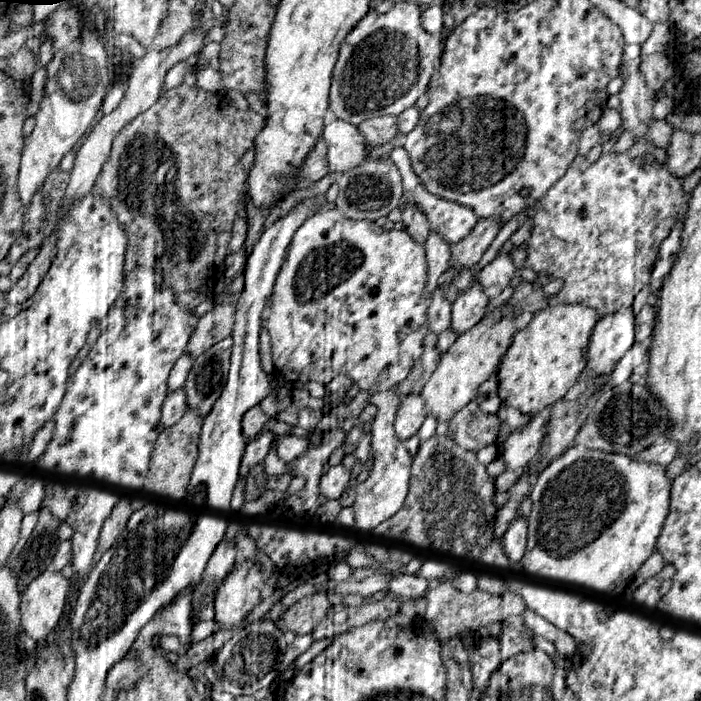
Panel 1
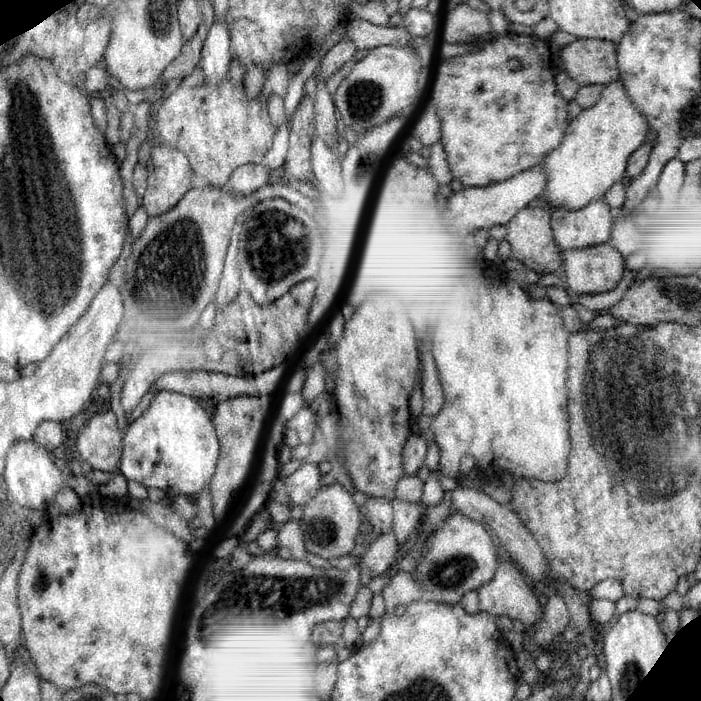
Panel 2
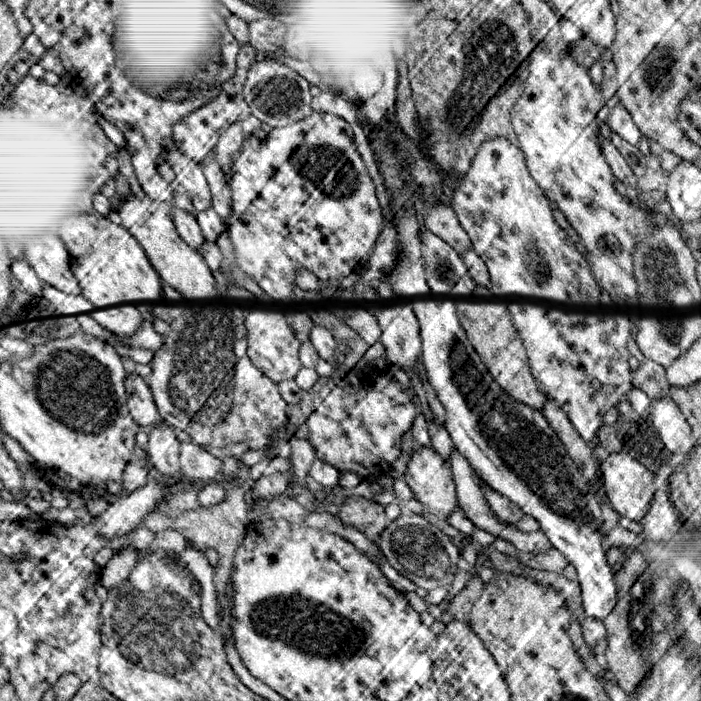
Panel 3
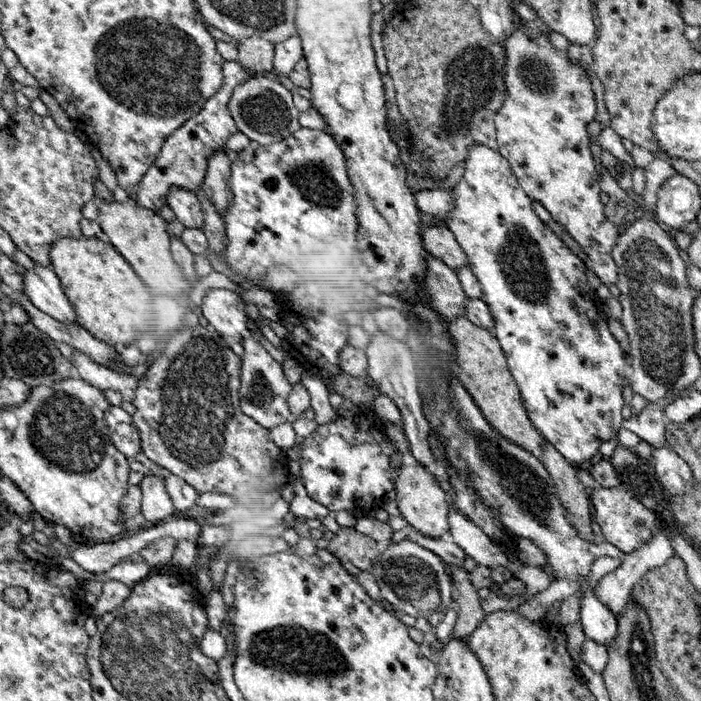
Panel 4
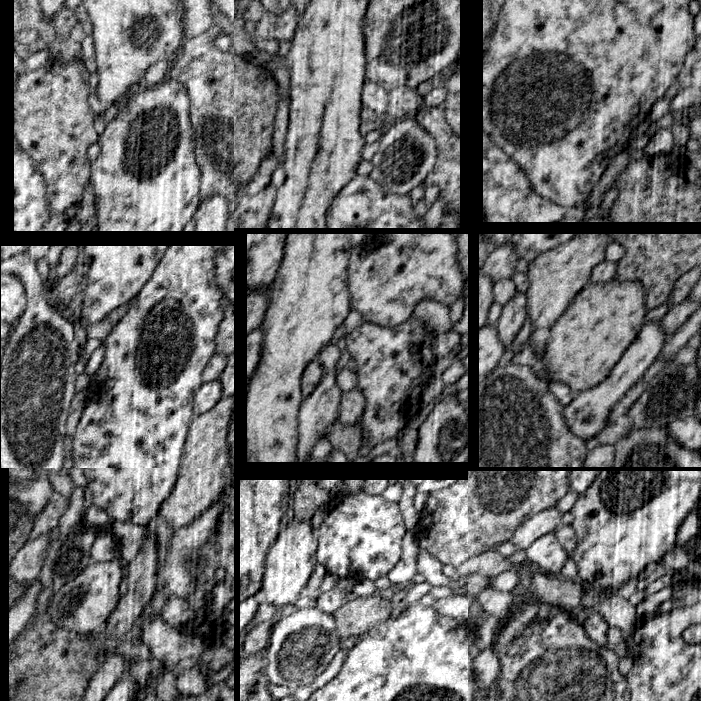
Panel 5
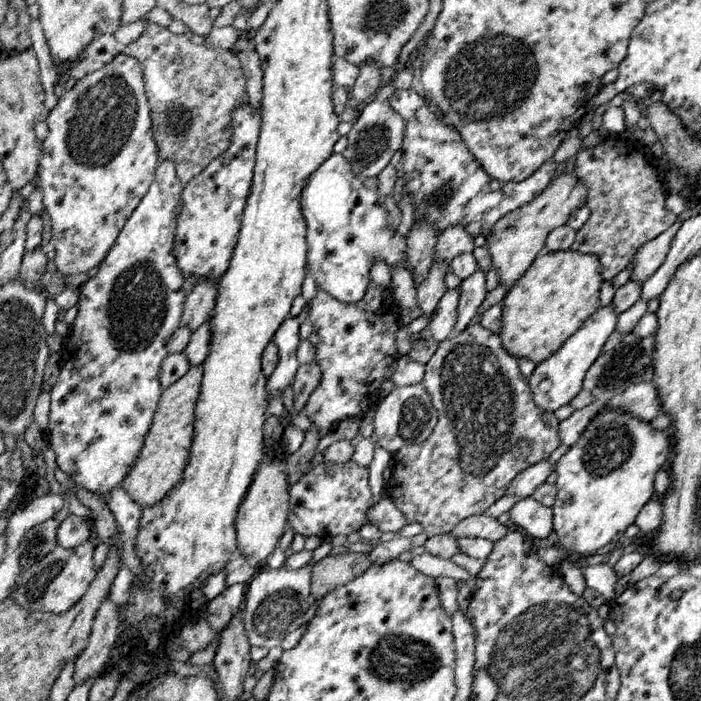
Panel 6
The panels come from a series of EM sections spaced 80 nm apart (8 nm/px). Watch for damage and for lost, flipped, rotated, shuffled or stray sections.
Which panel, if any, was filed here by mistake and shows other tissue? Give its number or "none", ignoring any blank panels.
2

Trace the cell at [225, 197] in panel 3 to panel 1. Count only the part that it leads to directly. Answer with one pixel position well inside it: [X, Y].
[439, 253]

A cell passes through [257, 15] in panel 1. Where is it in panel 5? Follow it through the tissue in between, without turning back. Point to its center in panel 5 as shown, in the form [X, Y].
[284, 27]

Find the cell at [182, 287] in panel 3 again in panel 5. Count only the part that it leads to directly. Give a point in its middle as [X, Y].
[555, 278]

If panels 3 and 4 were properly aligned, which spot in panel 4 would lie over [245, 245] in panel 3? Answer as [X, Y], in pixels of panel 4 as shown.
[230, 254]

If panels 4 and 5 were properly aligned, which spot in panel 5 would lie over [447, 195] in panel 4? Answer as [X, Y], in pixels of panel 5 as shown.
[251, 252]

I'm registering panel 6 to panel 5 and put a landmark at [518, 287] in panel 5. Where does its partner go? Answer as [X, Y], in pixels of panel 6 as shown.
[478, 255]

